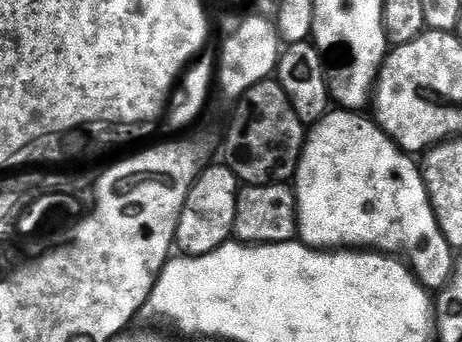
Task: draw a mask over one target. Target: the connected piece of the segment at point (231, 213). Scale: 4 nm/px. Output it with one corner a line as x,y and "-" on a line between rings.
222,162
211,164
208,168
206,165
200,171
199,177
189,190
189,198
185,198
185,206
181,210
181,218
175,235
175,243
182,255
209,254
232,239
240,187
239,179
233,174
233,170
229,170

